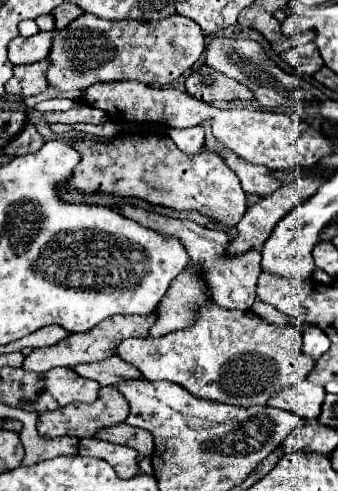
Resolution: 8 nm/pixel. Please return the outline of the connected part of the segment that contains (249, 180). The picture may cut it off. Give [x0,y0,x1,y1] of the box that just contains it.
[216,148,282,196]

